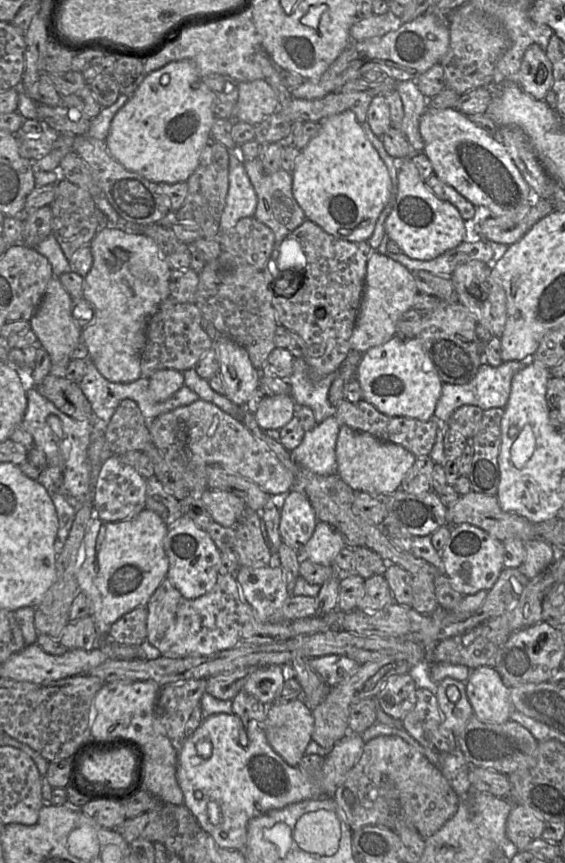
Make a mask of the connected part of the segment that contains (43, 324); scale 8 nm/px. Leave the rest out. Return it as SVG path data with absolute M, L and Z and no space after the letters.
M53 277L47 285L38 310L30 320L31 329L37 336L38 343L50 356L50 375L56 377L64 378L66 367L71 361L71 352L81 340L82 329L76 324L72 310L73 301L70 294L60 283L58 277Z

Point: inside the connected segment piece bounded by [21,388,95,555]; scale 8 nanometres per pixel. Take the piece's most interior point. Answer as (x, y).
(66, 477)

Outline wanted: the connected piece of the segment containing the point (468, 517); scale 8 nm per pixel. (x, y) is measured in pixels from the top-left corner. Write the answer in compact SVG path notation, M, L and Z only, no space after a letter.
M470 491L461 495L447 508L447 521L450 526L468 523L486 531L501 542L518 538L525 543L539 538L535 524L514 513L504 512L496 496Z

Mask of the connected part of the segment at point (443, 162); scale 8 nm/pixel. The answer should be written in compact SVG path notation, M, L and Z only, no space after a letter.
M429 107L420 118L419 131L424 142L423 153L430 160L434 175L456 189L475 207L484 206L494 216L524 217L528 213L535 200L534 192L512 160L507 148L472 122L467 115L456 108Z

